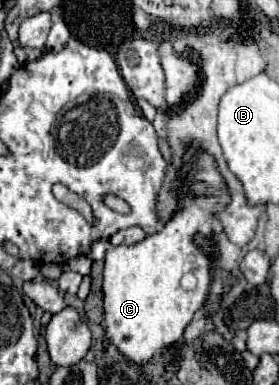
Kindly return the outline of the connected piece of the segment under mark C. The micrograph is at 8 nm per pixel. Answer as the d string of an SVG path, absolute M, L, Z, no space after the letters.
M193 148L185 154L185 166L181 170L181 178L189 180L191 184L183 190L183 208L175 212L171 222L165 224L165 228L157 234L145 236L137 244L119 244L107 250L105 256L105 270L103 270L103 328L105 336L121 350L123 356L137 364L147 364L155 356L163 356L175 342L183 338L185 328L189 326L193 314L203 306L207 292L209 292L209 282L211 282L211 256L205 254L195 242L193 236L197 232L211 236L211 220L217 210L221 210L229 202L227 188L223 184L223 178L213 162L213 158L199 150Z

